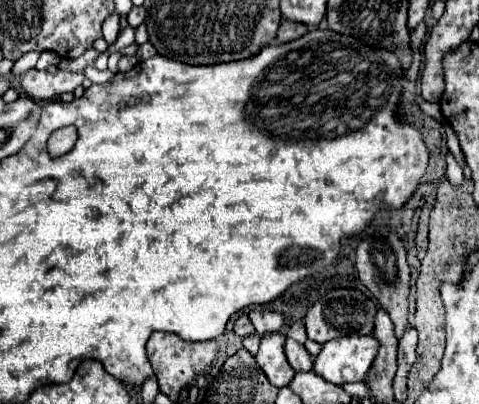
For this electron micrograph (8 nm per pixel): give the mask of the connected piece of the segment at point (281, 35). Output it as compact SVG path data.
M283 19L281 25L279 25L279 29L277 29L277 41L279 41L279 43L289 43L289 41L293 41L293 39L299 39L299 37L305 35L307 31L309 31L307 25L303 25L303 23L293 23L293 21Z

